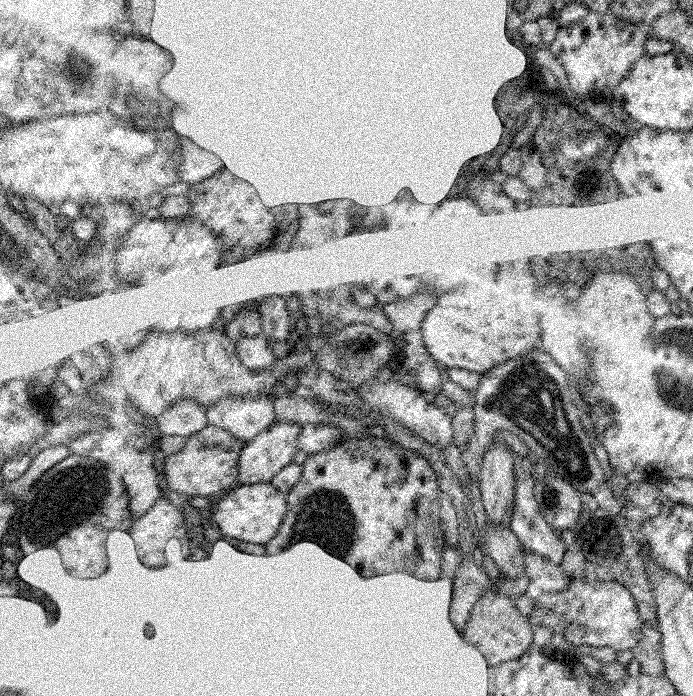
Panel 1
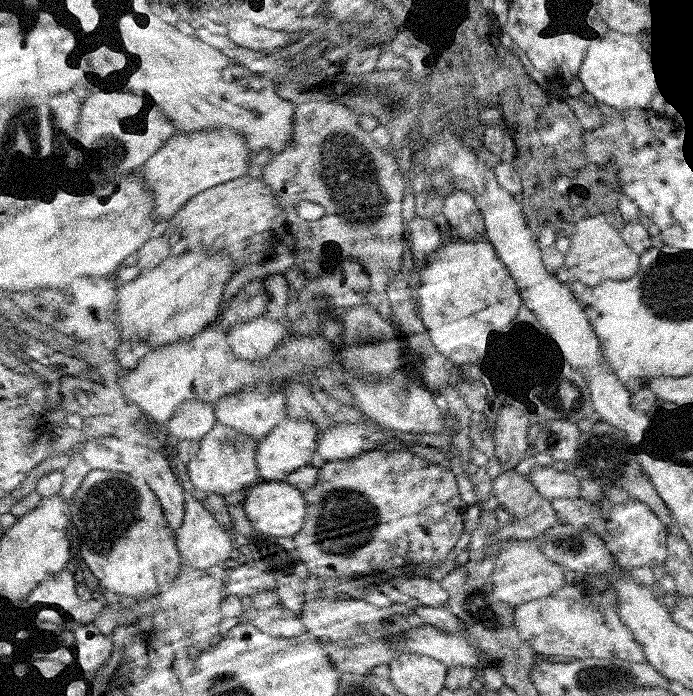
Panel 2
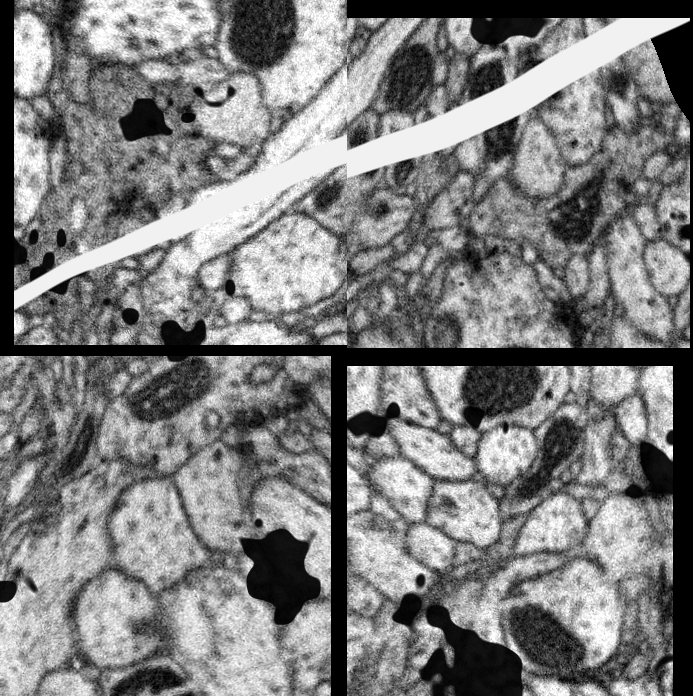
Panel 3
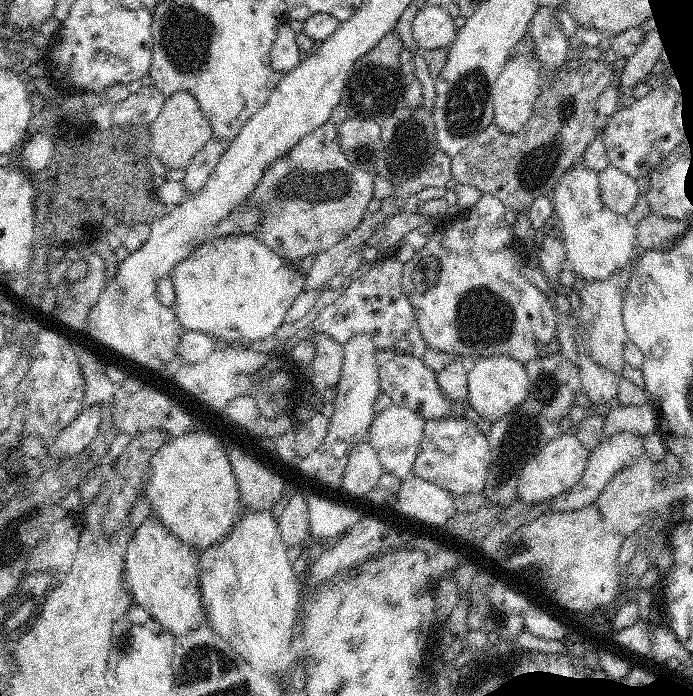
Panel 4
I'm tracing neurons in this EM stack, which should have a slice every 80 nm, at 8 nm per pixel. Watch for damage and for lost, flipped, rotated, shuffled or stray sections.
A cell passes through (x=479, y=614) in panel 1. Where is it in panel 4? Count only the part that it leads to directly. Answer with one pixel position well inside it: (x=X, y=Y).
(x=515, y=90)

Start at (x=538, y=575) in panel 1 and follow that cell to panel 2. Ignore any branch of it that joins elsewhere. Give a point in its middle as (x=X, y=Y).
(x=579, y=512)

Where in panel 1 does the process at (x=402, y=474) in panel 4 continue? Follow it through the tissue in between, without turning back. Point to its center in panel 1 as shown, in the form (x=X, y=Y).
(x=247, y=419)

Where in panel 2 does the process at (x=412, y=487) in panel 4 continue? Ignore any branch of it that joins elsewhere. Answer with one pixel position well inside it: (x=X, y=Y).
(x=191, y=421)

